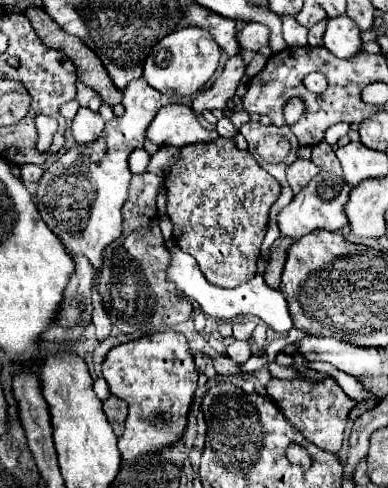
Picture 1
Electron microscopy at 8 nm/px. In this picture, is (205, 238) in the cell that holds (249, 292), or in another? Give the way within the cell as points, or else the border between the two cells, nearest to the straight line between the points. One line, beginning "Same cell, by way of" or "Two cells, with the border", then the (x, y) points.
Two cells, with the border (177, 247), (193, 256), (203, 276), (215, 286), (228, 289), (236, 288), (247, 282), (247, 280), (251, 280), (256, 274)

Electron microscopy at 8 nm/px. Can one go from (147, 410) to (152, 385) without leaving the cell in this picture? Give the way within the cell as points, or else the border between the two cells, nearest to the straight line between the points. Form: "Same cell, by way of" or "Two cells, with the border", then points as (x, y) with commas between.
Same cell, by way of (155, 398)

